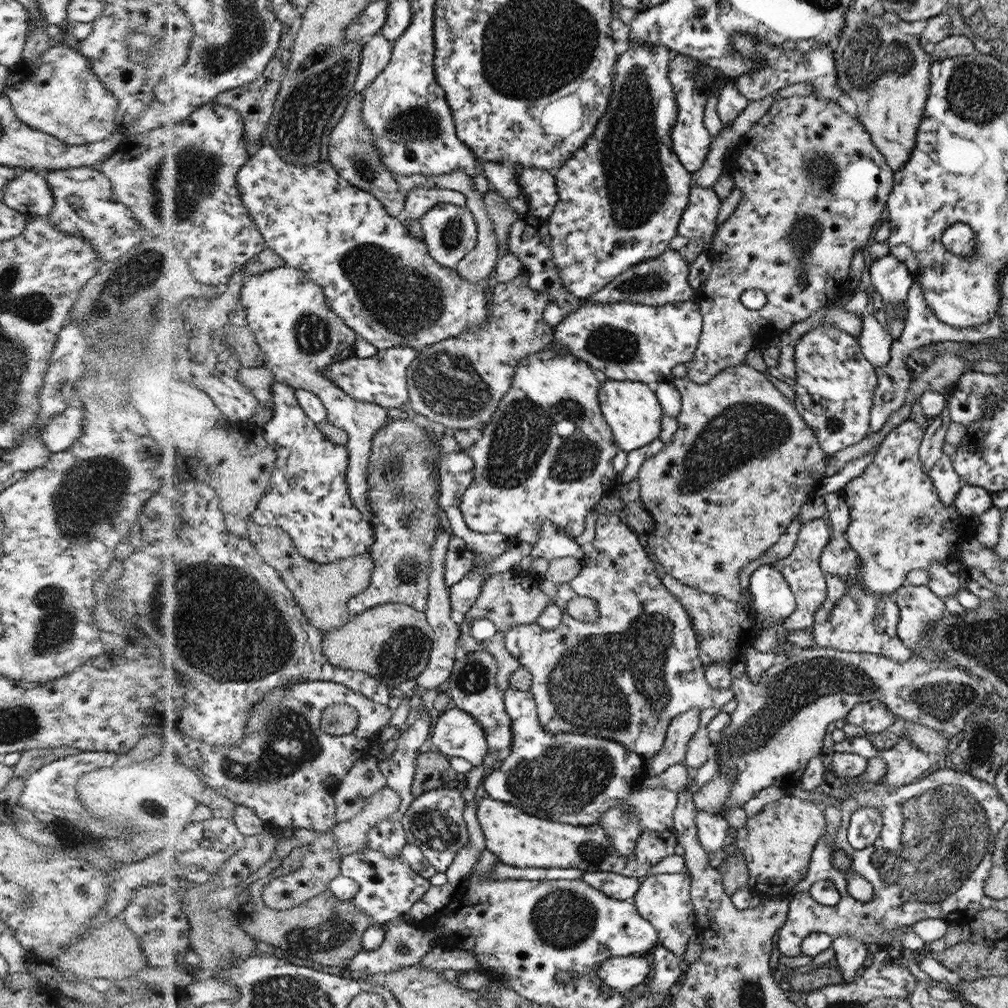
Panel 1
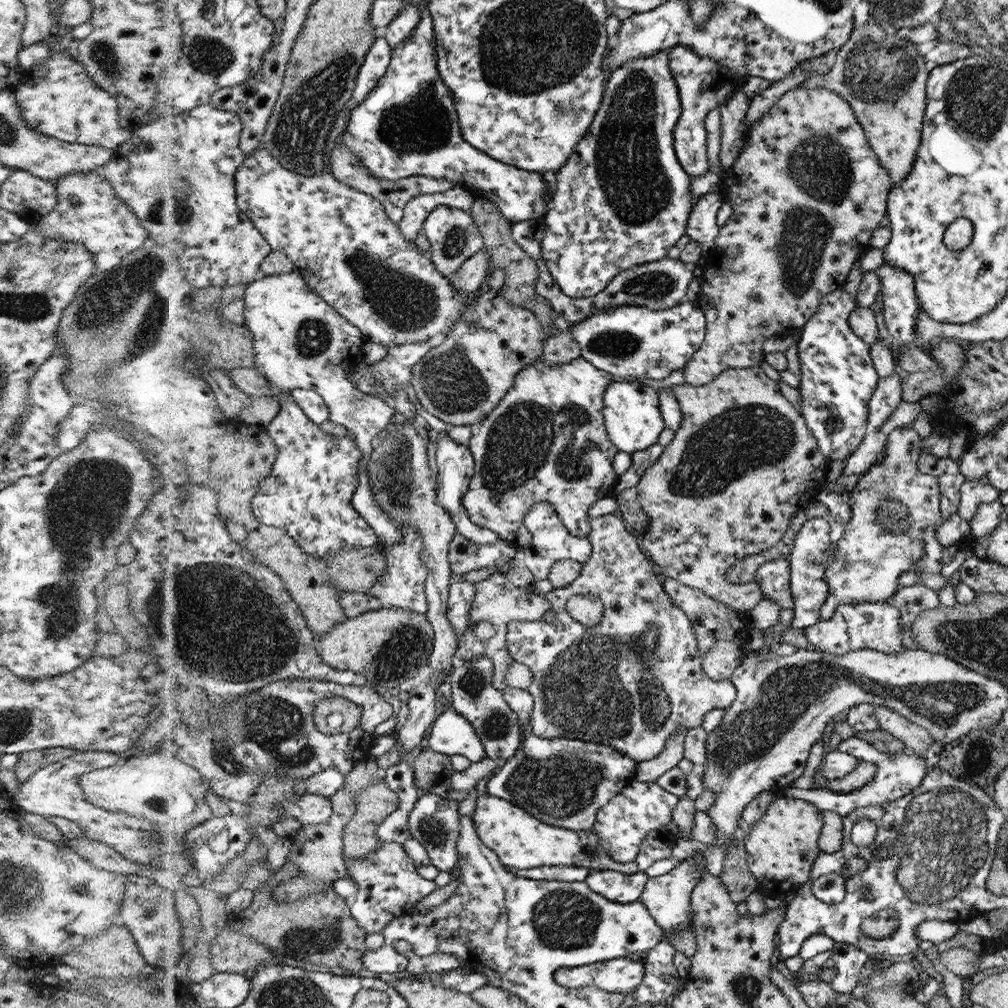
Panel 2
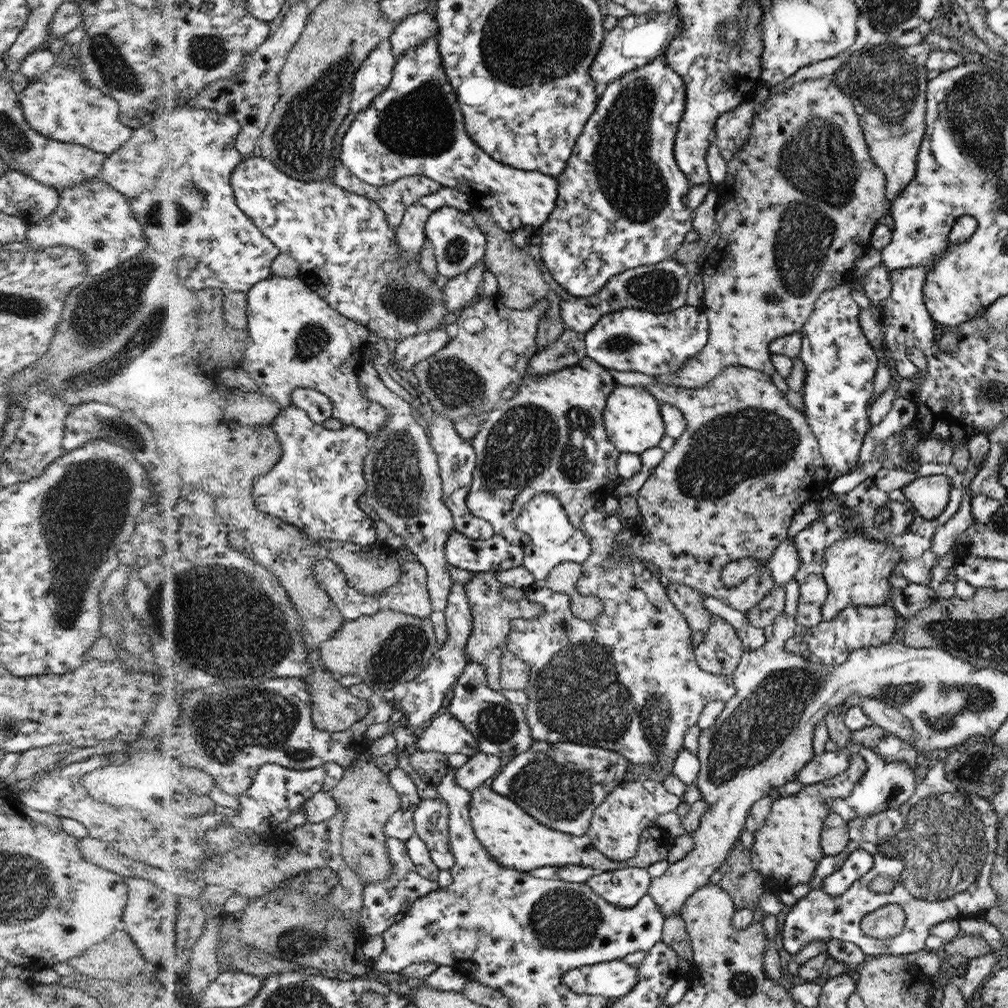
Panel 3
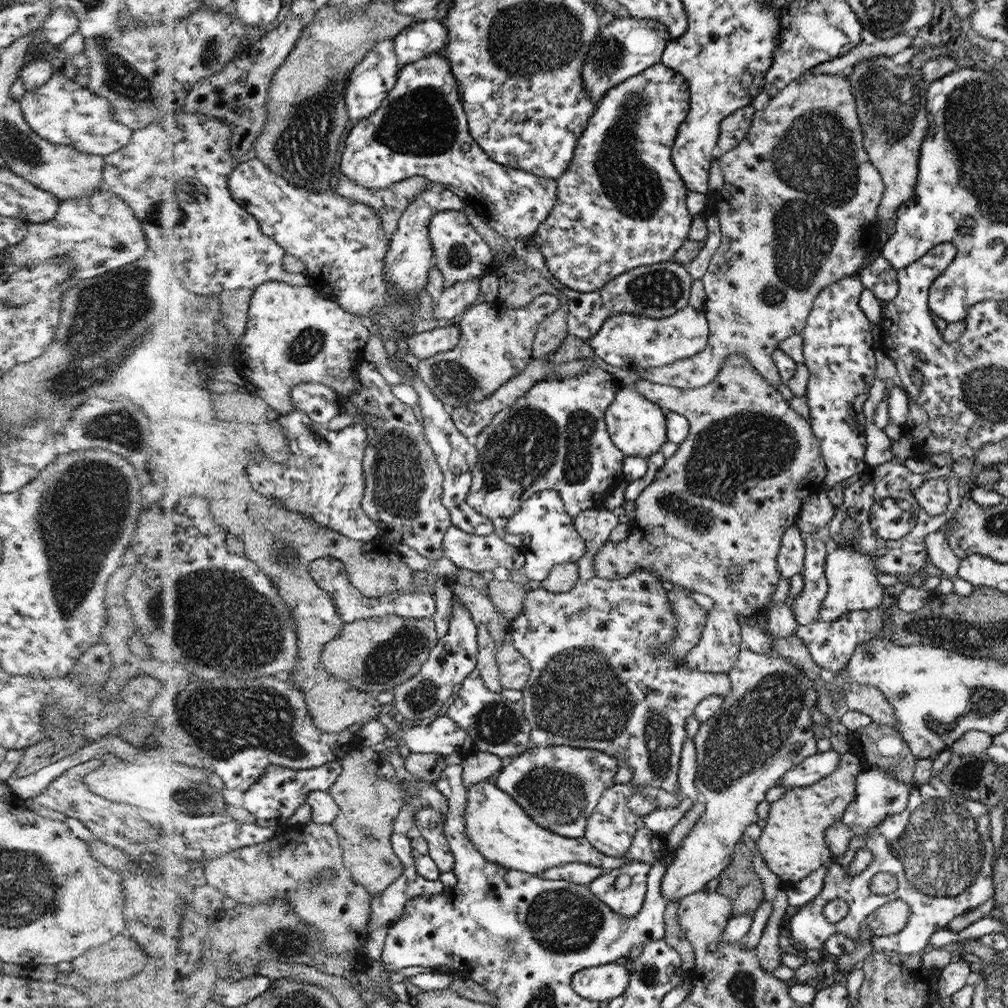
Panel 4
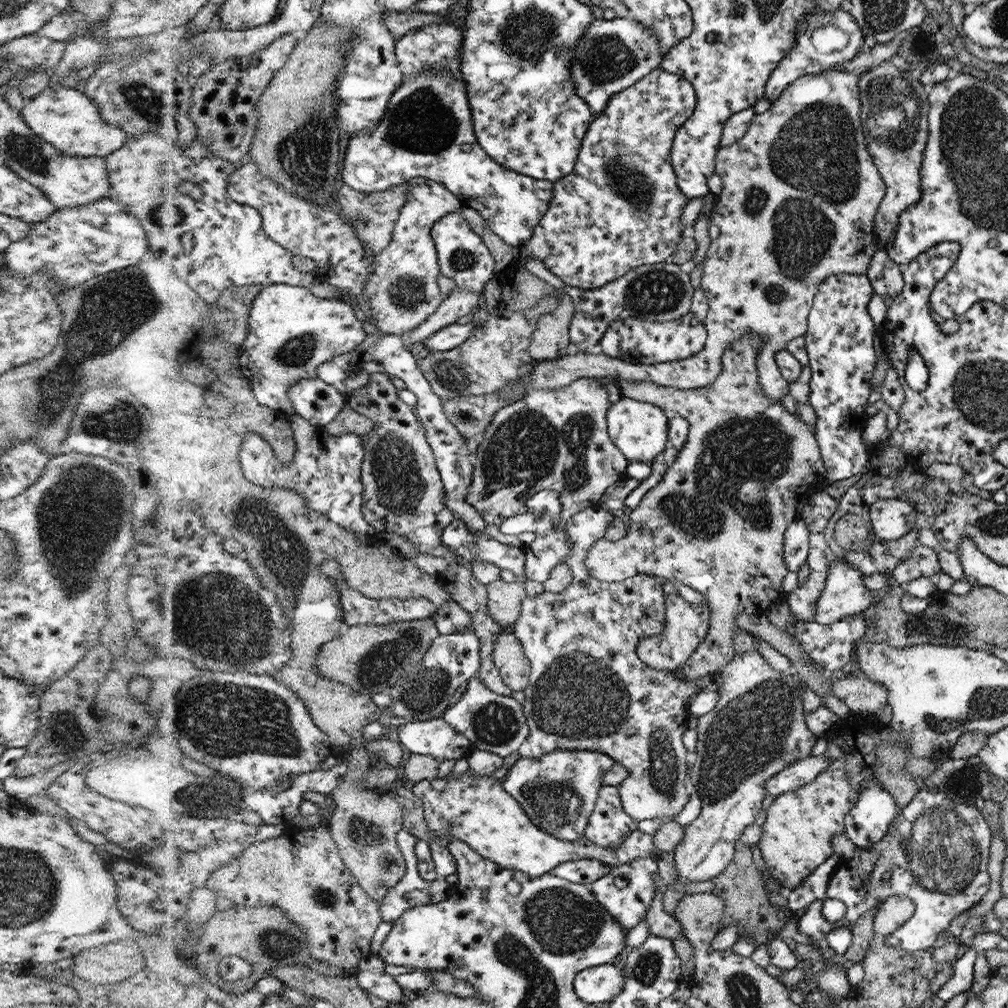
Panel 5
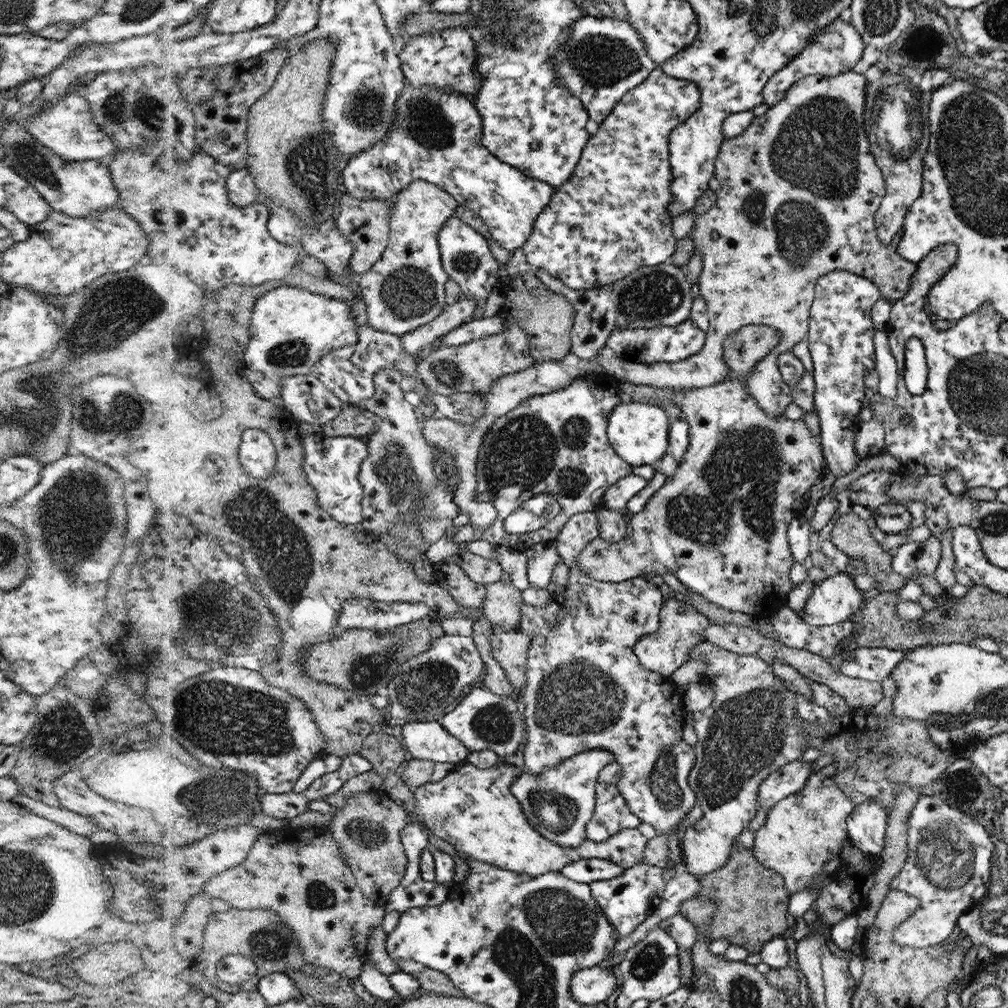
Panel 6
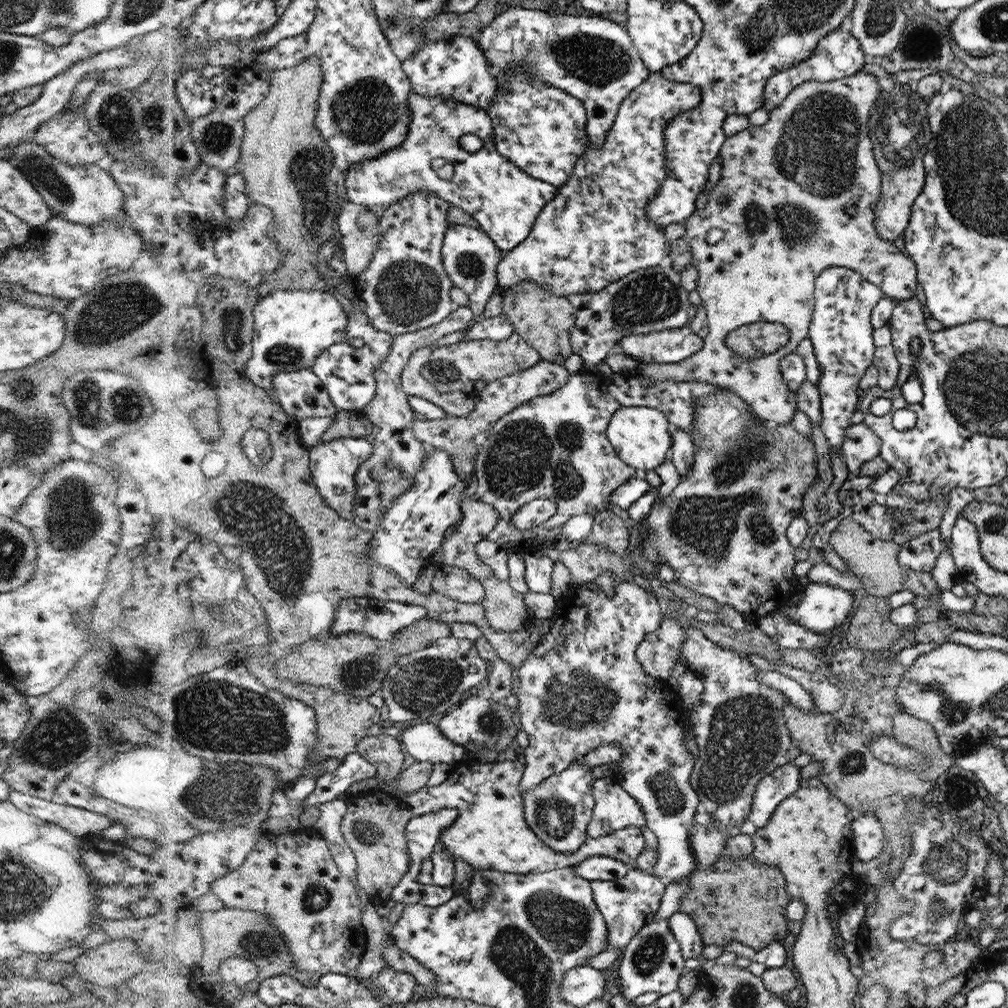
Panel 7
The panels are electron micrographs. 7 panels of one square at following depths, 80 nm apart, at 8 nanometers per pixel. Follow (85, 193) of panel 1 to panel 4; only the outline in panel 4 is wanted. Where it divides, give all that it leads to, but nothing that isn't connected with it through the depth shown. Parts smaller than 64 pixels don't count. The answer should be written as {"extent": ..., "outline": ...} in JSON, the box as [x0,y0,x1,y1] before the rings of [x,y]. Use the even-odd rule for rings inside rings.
{"extent":[8,187,149,282],"outline":[[[101,187],[90,196],[63,200],[57,213],[46,222],[27,223],[24,240],[8,248],[10,262],[17,265],[34,266],[49,258],[66,255],[75,262],[71,275],[76,282],[130,265],[142,258],[149,246],[140,221],[128,203],[110,189]]]}

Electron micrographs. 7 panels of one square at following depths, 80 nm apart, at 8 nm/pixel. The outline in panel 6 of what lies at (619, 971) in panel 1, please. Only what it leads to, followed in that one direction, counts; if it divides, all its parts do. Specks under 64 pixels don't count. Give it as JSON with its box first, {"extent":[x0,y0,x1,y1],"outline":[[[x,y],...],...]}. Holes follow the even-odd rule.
{"extent":[571,967,616,1005],"outline":[[[611,967],[583,969],[576,972],[571,979],[571,993],[583,1005],[598,1004],[614,992],[616,982]]]}

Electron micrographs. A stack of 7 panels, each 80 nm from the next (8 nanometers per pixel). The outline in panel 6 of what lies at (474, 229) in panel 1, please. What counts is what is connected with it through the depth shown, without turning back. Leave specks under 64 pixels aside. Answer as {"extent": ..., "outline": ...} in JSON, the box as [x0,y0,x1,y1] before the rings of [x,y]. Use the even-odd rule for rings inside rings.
{"extent":[439,216,499,312],"outline":[[[453,216],[444,224],[439,234],[442,263],[452,280],[461,288],[462,296],[475,300],[479,312],[491,293],[494,284],[499,280],[499,264],[493,257],[488,241],[471,226]]]}

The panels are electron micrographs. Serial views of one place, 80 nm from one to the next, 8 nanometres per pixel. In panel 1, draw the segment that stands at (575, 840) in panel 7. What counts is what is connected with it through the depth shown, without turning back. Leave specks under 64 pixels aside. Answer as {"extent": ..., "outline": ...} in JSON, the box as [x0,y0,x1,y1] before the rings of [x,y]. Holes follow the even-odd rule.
{"extent":[482,688,647,826],"outline":[[[508,688],[504,692],[504,706],[506,713],[511,715],[514,738],[510,752],[502,759],[502,765],[488,771],[482,780],[483,790],[490,798],[507,802],[541,819],[572,823],[574,826],[596,825],[605,812],[623,804],[629,793],[647,778],[643,756],[627,749],[621,742],[586,733],[552,734],[545,731],[540,722],[535,695],[529,691]]]}

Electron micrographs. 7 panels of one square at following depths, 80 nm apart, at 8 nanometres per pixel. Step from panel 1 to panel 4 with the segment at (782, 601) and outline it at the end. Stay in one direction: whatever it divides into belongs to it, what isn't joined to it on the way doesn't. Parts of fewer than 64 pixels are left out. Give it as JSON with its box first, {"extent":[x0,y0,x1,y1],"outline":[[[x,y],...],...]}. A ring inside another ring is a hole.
{"extent":[779,525,806,578],"outline":[[[796,525],[783,534],[782,548],[779,550],[779,571],[784,578],[792,578],[803,569],[806,547]]]}

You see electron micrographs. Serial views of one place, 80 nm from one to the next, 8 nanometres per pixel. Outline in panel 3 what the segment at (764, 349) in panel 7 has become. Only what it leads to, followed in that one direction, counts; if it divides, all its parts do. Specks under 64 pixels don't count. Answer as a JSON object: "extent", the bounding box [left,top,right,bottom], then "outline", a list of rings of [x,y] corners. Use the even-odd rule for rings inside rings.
{"extent":[614,364,828,675],"outline":[[[741,364],[727,366],[714,381],[699,389],[660,383],[645,386],[645,389],[659,399],[661,406],[665,404],[676,406],[686,420],[687,428],[686,431],[682,433],[682,436],[678,438],[678,440],[675,440],[674,448],[665,452],[664,458],[662,458],[662,461],[656,466],[655,472],[648,476],[648,480],[646,480],[644,486],[638,490],[638,494],[636,495],[637,505],[642,511],[643,521],[638,525],[638,528],[635,529],[635,535],[631,540],[625,544],[620,551],[616,551],[614,554],[618,554],[618,560],[620,560],[620,562],[628,562],[628,560],[648,562],[662,574],[667,582],[680,583],[694,587],[706,596],[712,596],[712,598],[721,600],[726,606],[734,610],[747,613],[748,610],[754,608],[754,606],[775,587],[773,578],[770,576],[767,568],[765,568],[765,564],[768,564],[770,556],[779,549],[780,543],[787,538],[792,516],[794,516],[797,510],[800,510],[800,506],[810,498],[810,494],[812,494],[812,492],[810,492],[812,480],[818,478],[818,482],[820,482],[820,480],[824,480],[824,476],[828,474],[828,470],[824,468],[824,462],[826,460],[822,460],[823,456],[820,456],[819,442],[815,438],[815,434],[812,434],[813,431],[810,430],[811,426],[806,424],[804,414],[802,414],[802,412],[796,412],[796,408],[792,408],[792,406],[788,404],[788,400],[784,398],[782,391],[780,391],[774,383],[770,382],[770,377],[764,371],[754,370],[748,366],[742,366]],[[743,558],[754,558],[754,560],[758,560],[761,564],[761,568],[747,577],[740,585],[732,588],[726,587],[720,579],[722,569],[728,563]],[[715,617],[705,640],[695,647],[696,660],[710,674],[731,675],[743,656],[743,644],[735,628],[724,618]]]}

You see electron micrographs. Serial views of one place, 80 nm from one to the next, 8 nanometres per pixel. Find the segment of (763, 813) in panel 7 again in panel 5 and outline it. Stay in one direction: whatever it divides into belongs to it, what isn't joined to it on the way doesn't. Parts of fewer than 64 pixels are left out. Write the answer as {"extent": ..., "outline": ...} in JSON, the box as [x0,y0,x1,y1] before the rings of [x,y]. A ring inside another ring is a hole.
{"extent":[766,755,831,797],"outline":[[[825,755],[799,760],[781,770],[776,776],[769,778],[766,784],[767,793],[777,797],[785,792],[798,790],[801,786],[812,782],[830,765],[831,760]]]}

